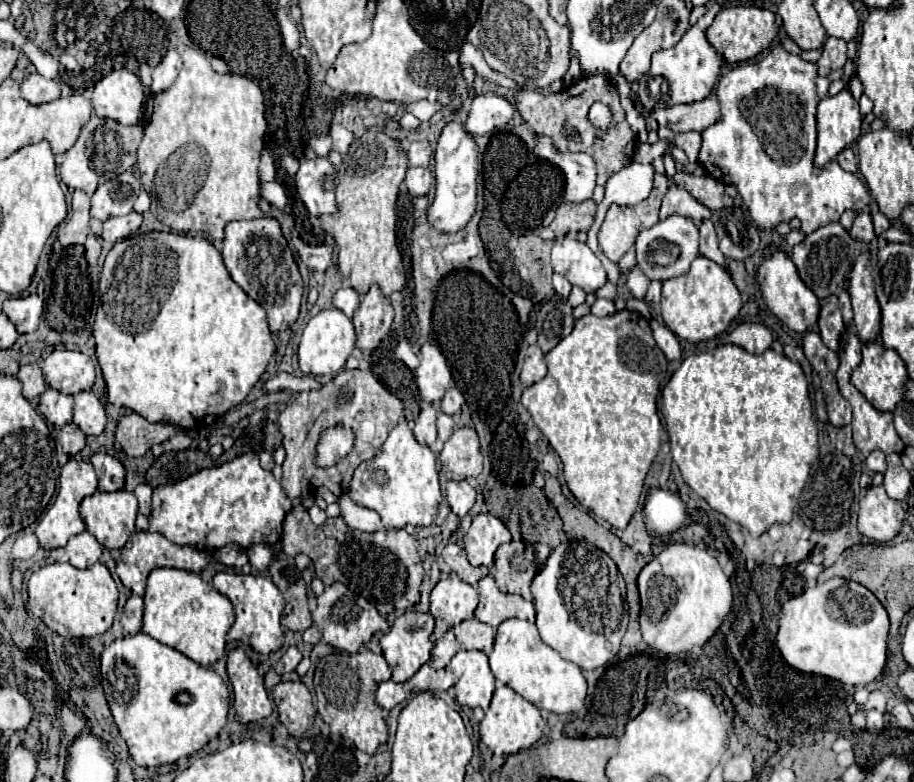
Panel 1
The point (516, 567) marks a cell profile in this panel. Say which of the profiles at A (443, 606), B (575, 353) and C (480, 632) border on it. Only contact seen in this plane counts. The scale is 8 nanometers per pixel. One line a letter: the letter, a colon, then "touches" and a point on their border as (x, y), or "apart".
A: apart
B: apart
C: apart

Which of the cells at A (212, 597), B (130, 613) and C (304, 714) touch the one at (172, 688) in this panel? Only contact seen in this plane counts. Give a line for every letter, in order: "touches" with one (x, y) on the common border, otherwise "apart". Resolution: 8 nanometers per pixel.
A: touches (175, 649)
B: touches (132, 634)
C: apart

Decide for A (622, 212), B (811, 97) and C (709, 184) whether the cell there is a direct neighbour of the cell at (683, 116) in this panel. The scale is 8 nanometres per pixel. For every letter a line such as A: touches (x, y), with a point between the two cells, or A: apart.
A: apart
B: touches (719, 111)
C: apart

